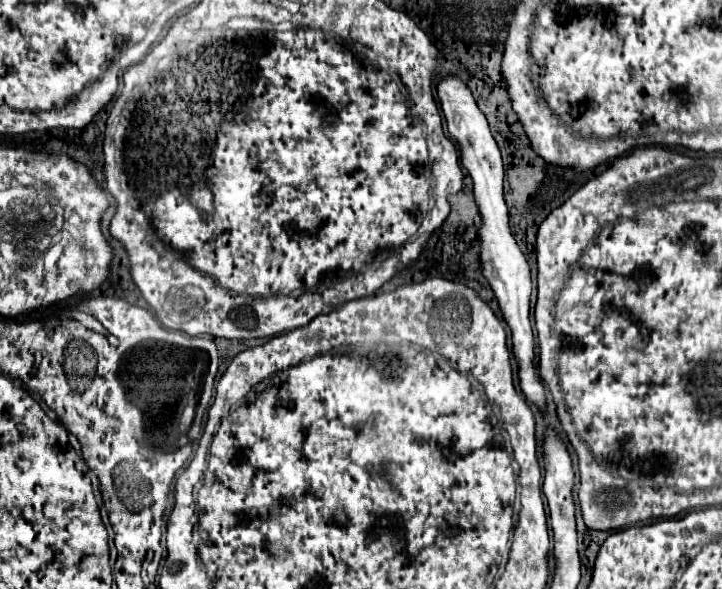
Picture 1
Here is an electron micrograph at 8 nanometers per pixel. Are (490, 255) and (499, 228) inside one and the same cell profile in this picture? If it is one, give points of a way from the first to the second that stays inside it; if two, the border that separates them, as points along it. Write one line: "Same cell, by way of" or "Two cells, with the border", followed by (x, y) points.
Same cell, by way of (498, 242)

